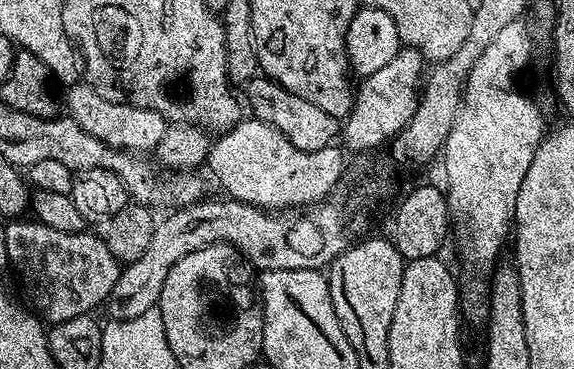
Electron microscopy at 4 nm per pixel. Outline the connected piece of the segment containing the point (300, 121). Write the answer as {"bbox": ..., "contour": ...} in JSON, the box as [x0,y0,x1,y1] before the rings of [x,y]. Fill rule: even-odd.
{"bbox":[244,75,340,151],"contour":[[[259,75],[247,81],[244,86],[246,101],[255,118],[280,131],[292,147],[300,147],[300,151],[320,151],[324,147],[334,145],[340,137],[339,118],[326,114],[321,107],[308,103],[308,99],[300,99],[300,95],[292,95],[282,85],[277,85],[265,75]]]}

